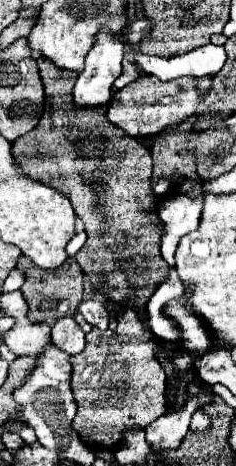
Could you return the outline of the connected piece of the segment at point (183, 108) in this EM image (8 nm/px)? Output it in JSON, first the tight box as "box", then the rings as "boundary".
{"box":[106,75,212,139],"boundary":[[[140,75],[132,85],[126,85],[114,93],[106,115],[108,121],[124,129],[126,135],[132,135],[134,139],[150,139],[194,115],[196,107],[210,91],[210,85],[212,77],[180,77],[161,82],[152,75]]]}

